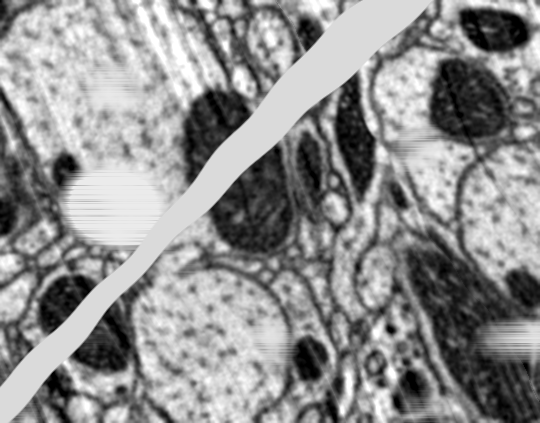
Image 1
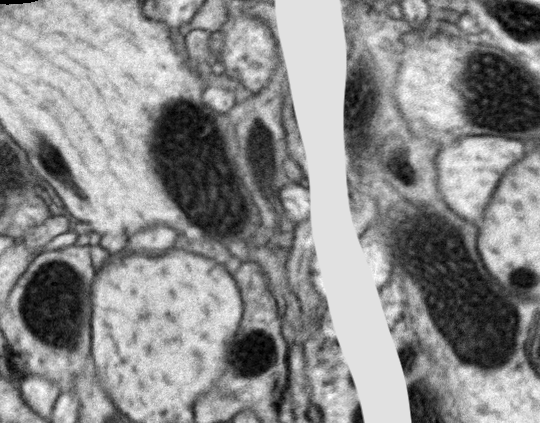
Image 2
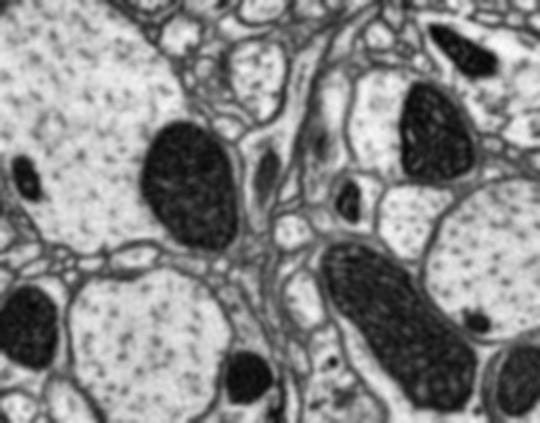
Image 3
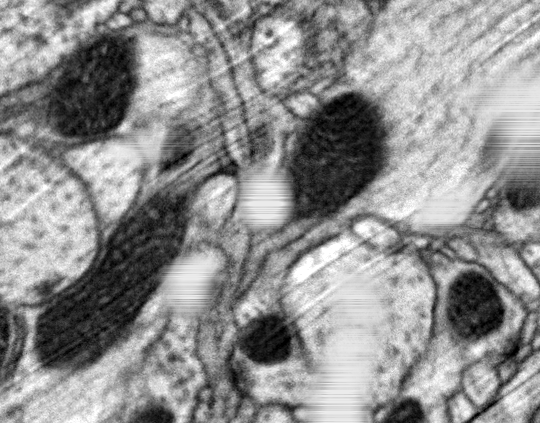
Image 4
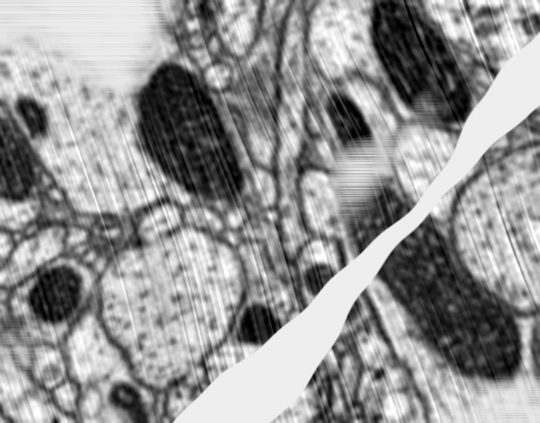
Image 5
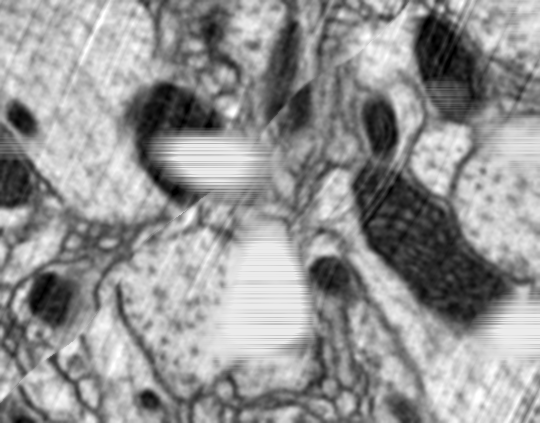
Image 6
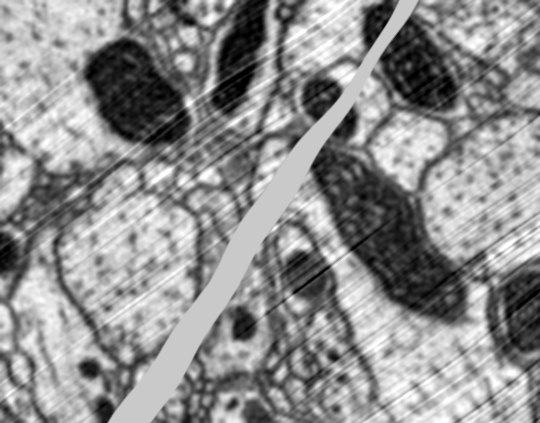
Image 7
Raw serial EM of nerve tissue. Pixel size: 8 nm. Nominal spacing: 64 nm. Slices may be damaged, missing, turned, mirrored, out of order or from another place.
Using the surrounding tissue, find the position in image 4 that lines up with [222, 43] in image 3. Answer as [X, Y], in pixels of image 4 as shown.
[306, 20]

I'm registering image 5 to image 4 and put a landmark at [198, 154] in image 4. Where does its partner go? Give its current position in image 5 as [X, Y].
[338, 149]

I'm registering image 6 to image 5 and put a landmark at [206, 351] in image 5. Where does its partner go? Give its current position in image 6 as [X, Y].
[234, 366]

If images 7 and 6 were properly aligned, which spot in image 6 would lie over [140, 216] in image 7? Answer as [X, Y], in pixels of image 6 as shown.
[194, 248]

